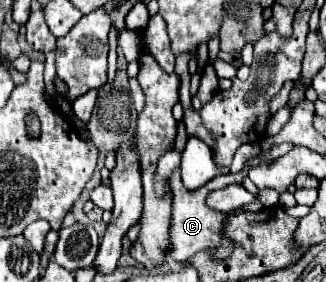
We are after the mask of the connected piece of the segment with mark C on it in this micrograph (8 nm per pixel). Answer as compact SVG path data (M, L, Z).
M284 142L275 145L270 152L261 153L258 157L249 161L245 168L237 174L225 174L225 176L217 176L209 182L209 186L203 186L203 188L197 188L197 190L185 190L185 186L181 184L181 176L179 176L179 170L171 176L171 200L173 200L173 208L171 208L171 228L169 228L169 248L167 248L167 254L171 258L175 258L177 262L187 262L193 254L197 254L199 250L205 250L205 248L217 248L217 254L221 254L221 258L225 254L229 254L229 248L223 240L223 236L219 234L221 232L221 224L225 222L225 214L219 214L219 212L213 212L205 206L205 196L211 192L211 190L217 190L217 188L225 188L229 184L237 184L237 182L243 182L247 178L247 170L252 166L258 165L262 161L273 161L293 148L293 144Z

